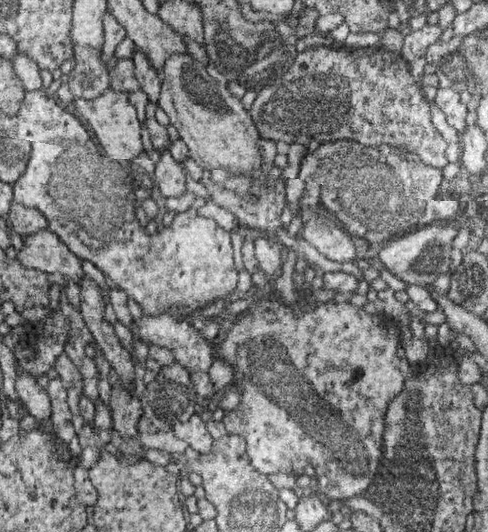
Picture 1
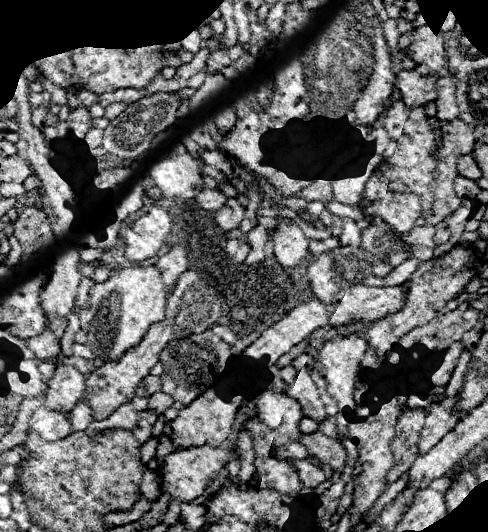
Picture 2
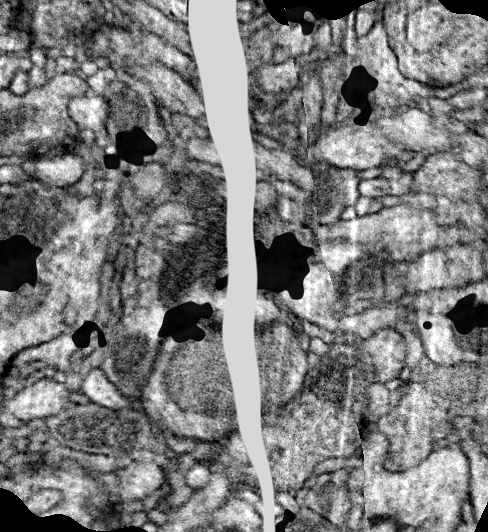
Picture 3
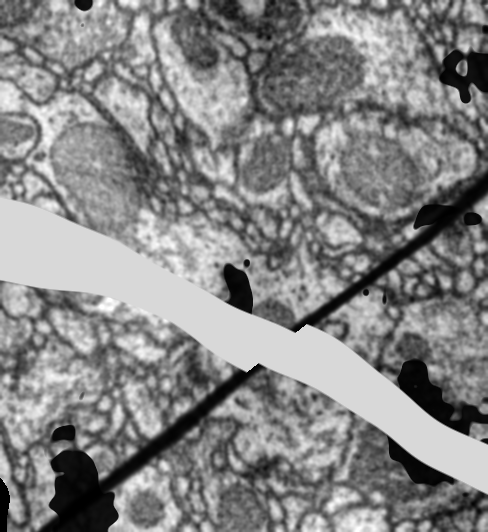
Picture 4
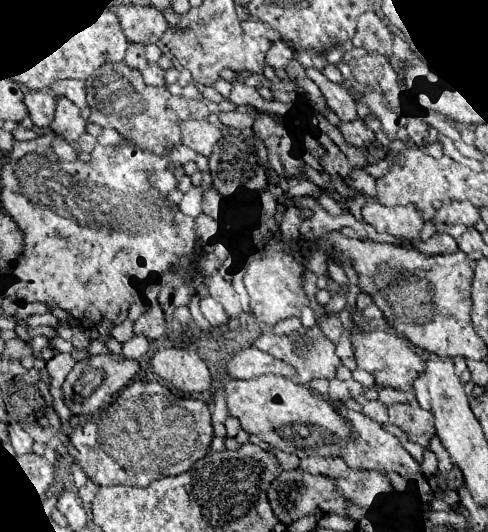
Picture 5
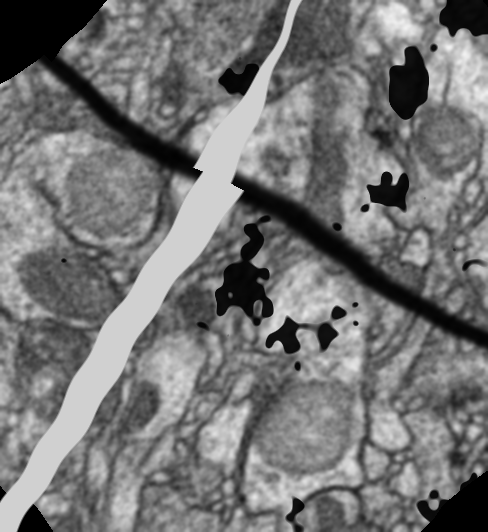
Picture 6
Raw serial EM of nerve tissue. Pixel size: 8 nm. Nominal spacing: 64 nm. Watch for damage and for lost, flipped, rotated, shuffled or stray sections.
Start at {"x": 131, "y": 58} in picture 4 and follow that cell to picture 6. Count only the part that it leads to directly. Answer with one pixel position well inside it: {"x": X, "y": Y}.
{"x": 160, "y": 455}

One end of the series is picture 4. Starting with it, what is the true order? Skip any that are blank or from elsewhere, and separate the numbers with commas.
4, 6, 1, 5, 3, 2

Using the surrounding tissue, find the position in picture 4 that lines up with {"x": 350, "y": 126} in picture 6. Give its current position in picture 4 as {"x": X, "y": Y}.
{"x": 291, "y": 446}

